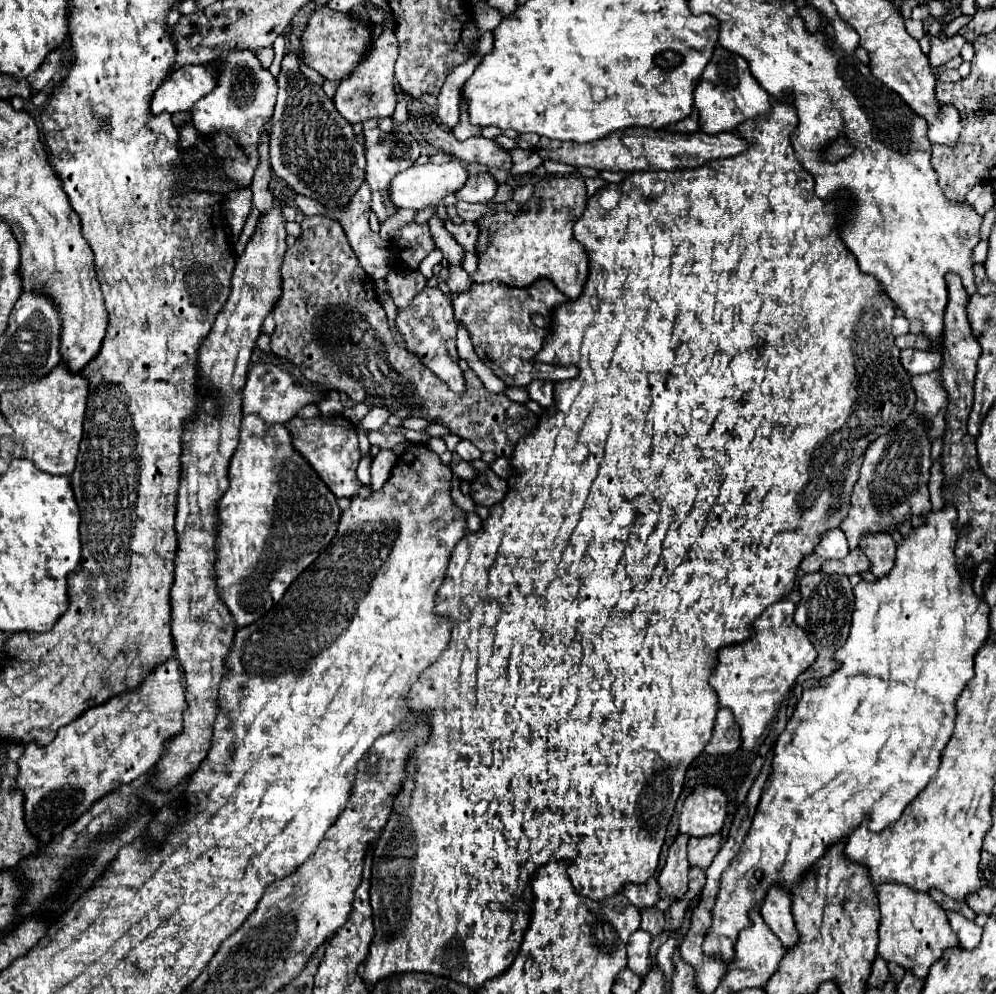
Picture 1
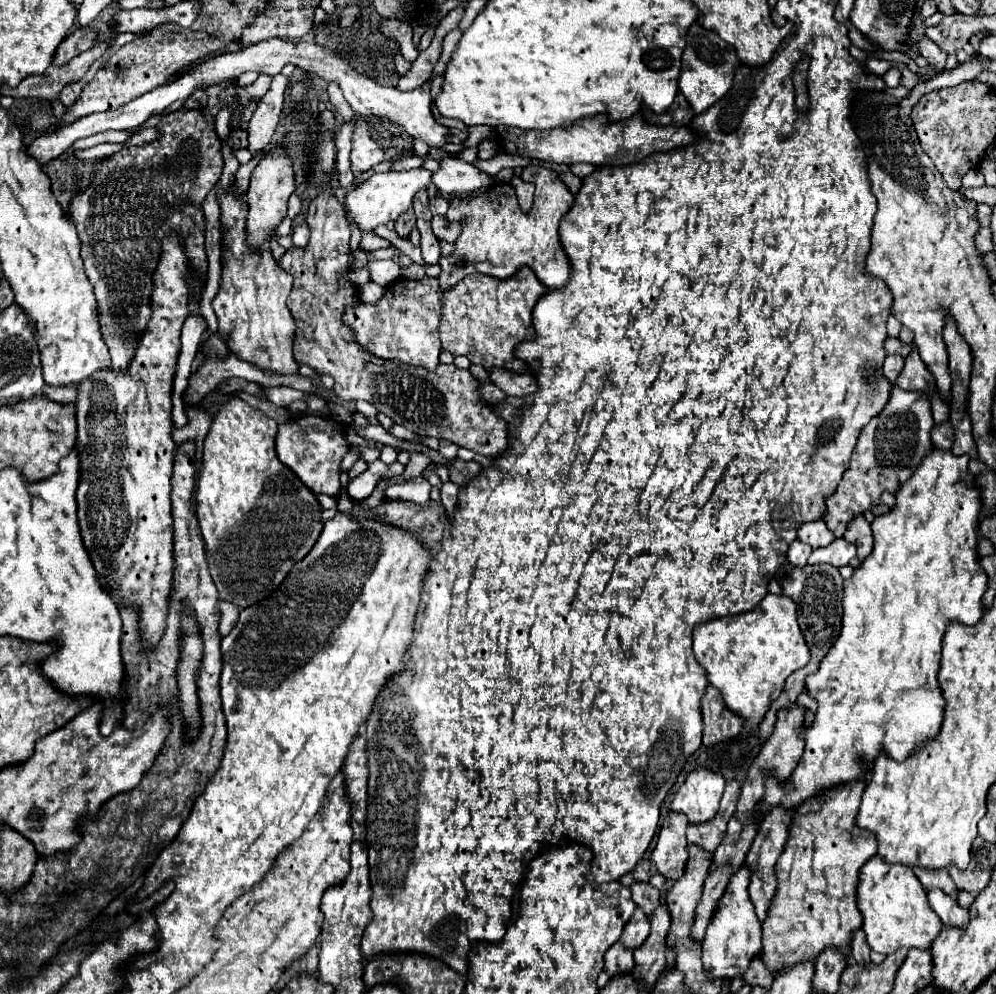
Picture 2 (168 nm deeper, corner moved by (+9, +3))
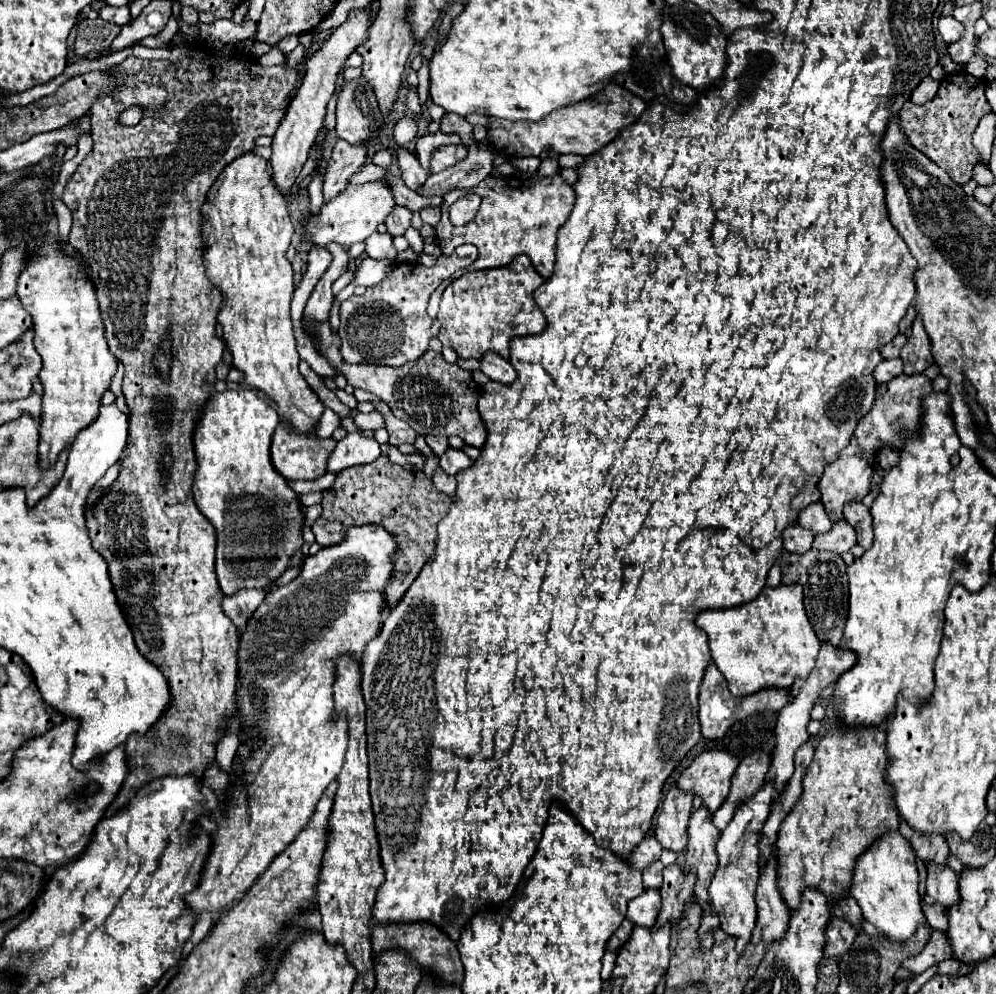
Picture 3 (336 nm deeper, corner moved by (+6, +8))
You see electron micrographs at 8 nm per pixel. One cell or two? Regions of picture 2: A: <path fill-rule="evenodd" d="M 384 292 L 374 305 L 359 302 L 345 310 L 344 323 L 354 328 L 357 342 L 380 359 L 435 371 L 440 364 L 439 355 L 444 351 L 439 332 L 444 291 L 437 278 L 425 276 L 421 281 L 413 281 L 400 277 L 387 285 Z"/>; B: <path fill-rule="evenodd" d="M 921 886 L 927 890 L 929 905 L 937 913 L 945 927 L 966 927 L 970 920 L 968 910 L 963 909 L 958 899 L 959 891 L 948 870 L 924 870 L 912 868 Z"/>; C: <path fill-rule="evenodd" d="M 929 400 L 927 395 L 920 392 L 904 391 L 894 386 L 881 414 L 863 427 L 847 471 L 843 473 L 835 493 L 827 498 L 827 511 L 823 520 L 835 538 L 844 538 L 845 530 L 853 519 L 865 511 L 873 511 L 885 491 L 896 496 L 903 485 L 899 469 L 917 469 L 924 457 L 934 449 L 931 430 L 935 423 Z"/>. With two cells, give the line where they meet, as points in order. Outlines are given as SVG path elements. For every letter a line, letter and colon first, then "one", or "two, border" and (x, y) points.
A: one
B: two, border (927, 890), (942, 890), (955, 900)
C: one

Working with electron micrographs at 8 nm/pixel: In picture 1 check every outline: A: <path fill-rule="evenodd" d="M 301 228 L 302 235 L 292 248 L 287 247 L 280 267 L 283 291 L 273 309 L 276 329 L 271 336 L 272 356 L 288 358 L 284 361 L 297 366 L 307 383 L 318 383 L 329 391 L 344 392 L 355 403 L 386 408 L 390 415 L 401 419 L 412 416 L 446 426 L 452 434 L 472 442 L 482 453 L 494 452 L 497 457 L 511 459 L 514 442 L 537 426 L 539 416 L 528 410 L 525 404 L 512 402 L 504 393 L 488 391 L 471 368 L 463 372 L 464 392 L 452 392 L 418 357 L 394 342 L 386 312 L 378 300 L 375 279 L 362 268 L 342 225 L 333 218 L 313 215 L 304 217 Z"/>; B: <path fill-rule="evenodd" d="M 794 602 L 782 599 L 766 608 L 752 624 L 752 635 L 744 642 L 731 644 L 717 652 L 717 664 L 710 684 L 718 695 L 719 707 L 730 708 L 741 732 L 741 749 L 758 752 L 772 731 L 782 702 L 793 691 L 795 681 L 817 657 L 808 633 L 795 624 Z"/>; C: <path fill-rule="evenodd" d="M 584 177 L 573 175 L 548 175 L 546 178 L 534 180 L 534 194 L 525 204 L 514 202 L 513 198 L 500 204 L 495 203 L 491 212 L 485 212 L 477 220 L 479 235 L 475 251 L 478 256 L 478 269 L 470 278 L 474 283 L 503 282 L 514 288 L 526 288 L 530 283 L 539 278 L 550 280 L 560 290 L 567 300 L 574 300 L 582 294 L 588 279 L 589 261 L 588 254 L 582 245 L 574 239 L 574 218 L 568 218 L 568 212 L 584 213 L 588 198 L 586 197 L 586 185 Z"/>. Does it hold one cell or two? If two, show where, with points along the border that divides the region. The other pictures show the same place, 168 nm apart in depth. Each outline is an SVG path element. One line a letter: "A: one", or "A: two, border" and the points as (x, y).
A: one
B: one
C: one

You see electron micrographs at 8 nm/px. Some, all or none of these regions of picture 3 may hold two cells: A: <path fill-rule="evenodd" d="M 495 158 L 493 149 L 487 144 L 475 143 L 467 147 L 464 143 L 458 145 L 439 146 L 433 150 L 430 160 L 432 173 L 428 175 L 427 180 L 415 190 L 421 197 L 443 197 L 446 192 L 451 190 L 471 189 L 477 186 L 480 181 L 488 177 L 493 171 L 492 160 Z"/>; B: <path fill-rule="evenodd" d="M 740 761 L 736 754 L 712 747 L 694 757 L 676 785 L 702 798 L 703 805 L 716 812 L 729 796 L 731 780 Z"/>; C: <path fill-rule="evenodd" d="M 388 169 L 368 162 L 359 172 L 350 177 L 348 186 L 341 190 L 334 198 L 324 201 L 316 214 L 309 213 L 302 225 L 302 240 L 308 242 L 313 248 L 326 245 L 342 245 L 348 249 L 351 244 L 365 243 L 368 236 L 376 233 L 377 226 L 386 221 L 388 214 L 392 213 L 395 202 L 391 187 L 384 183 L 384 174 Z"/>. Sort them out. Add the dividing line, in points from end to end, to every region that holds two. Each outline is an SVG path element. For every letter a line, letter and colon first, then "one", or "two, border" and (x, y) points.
A: two, border (469, 147), (467, 153), (461, 159), (440, 171), (432, 173)
B: one
C: two, border (383, 179), (360, 184), (348, 183)

